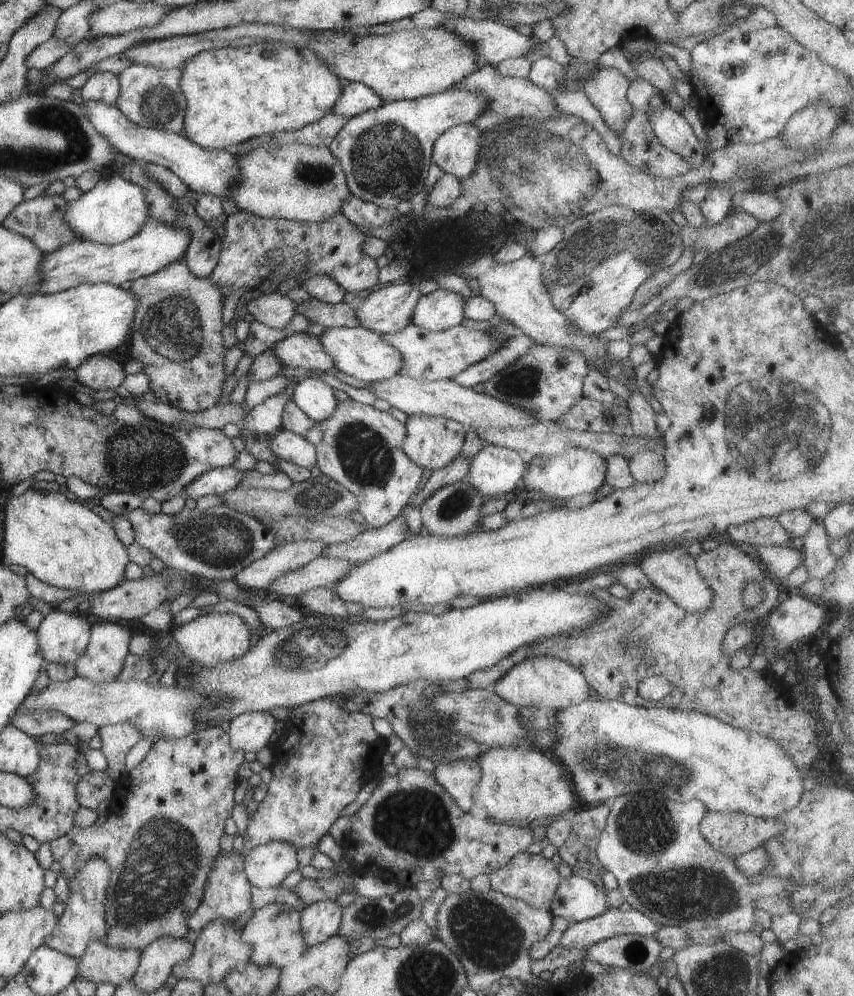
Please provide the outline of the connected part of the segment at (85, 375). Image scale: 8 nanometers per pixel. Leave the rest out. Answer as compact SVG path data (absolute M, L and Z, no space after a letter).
M130 340L111 350L108 354L98 353L87 358L76 370L78 386L91 390L110 390L118 388L126 378L121 354L131 355Z

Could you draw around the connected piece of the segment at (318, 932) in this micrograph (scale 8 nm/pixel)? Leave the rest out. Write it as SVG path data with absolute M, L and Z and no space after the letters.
M337 900L318 901L301 910L301 931L308 947L339 932L343 909Z

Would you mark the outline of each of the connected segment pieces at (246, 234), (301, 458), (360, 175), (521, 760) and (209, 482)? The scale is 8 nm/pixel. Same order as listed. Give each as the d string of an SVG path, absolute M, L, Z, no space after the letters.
M340 210L336 211L326 220L309 223L304 221L291 221L290 219L267 219L246 211L237 211L225 218L226 235L221 240L221 251L218 262L208 276L209 279L220 287L223 294L223 302L232 290L245 287L248 290L256 288L261 294L279 292L283 295L314 275L330 275L344 288L345 292L357 294L362 290L368 290L379 283L379 268L376 259L368 258L362 254L362 244L369 236L365 236L356 229L348 217Z
M282 429L271 438L272 452L278 459L310 469L317 464L315 445L306 437Z
M448 88L442 92L384 103L359 115L347 119L346 124L335 134L334 140L327 146L338 159L346 175L346 184L352 195L383 209L395 209L402 200L411 198L424 190L430 164L432 164L433 146L437 136L454 125L472 122L487 109L487 97L465 90Z
M524 746L489 748L477 761L483 775L473 794L476 816L494 818L501 823L528 820L536 825L571 811L575 793L573 783L564 766L546 751Z
M232 465L222 468L213 468L197 476L189 482L180 494L184 499L190 497L202 498L206 494L221 495L235 486L242 480L244 471L234 468Z

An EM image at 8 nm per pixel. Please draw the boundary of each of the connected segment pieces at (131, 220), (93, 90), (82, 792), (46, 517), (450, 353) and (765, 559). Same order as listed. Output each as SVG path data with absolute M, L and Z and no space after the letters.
M112 172L102 176L94 188L83 192L78 199L67 202L65 220L71 231L81 237L79 241L113 245L134 236L150 216L144 189Z
M111 71L94 73L82 86L80 92L84 103L102 101L115 105L120 92L119 78Z
M88 771L77 784L77 797L82 807L98 808L100 802L111 799L114 782L106 771Z
M28 489L21 496L7 500L2 544L4 565L19 564L27 568L38 580L56 586L80 590L84 594L107 591L122 581L124 570L129 563L127 548L116 537L116 532L102 518L80 502L65 497L64 491L49 493Z
M410 323L397 333L382 333L381 339L391 344L403 358L398 375L406 375L416 380L437 381L453 379L472 364L480 362L490 353L498 350L506 341L489 335L489 332L474 331L461 324L443 331L429 331Z
M800 544L791 546L760 547L761 564L768 574L777 580L783 580L797 566L803 563Z

